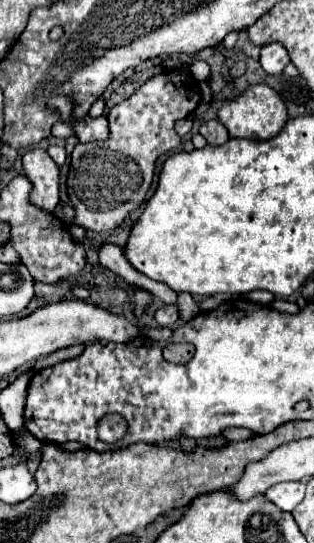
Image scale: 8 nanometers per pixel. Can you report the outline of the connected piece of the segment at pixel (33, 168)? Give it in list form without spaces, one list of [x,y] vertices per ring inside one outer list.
[[[41,147],[29,149],[23,155],[23,171],[33,183],[31,201],[45,209],[53,211],[59,205],[59,167]]]

